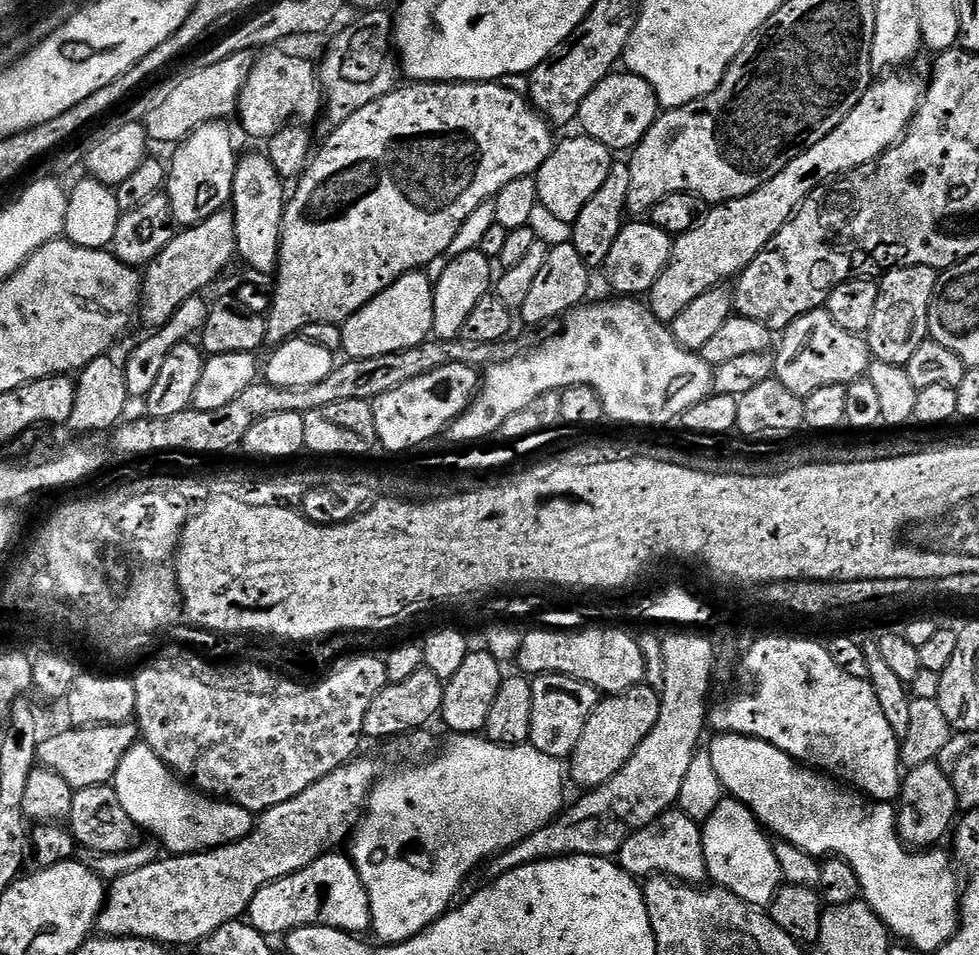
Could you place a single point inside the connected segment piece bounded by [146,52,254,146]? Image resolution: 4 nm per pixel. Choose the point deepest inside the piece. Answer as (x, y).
(213, 92)

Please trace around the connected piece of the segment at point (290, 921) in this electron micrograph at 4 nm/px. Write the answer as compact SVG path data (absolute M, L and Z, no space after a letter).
M333 850L326 856L320 856L310 866L262 886L250 902L247 923L269 938L283 937L295 928L305 928L308 924L340 928L353 934L367 933L372 927L368 891L352 863L351 855L340 854Z

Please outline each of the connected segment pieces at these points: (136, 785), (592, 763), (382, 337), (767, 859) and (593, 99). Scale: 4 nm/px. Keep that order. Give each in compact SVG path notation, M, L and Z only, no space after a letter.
M137 742L124 755L114 777L118 802L133 824L149 832L169 853L188 856L191 852L208 852L224 844L233 844L252 833L253 813L227 800L213 798L181 780L158 758L149 744Z
M635 684L630 690L605 695L594 706L590 718L586 718L586 730L582 730L582 738L578 738L578 746L574 746L570 757L570 780L580 790L591 790L610 782L626 762L642 746L642 738L654 730L654 722L658 722L660 709L659 691L648 684Z
M423 271L408 272L394 286L382 290L378 298L366 302L342 325L342 352L349 360L354 358L378 358L378 354L394 354L410 350L433 335L434 287Z
M723 798L702 824L700 833L711 883L730 890L742 902L767 909L782 887L782 877L773 841L755 814L741 800Z
M627 70L613 71L612 75L602 78L586 94L580 107L578 124L581 124L583 135L602 142L602 146L611 148L613 153L627 153L642 142L646 130L654 126L662 109L650 82L638 78Z

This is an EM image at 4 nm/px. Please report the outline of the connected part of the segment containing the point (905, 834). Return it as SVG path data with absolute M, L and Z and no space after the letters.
M939 763L907 769L896 808L896 828L905 844L916 850L928 850L939 845L936 843L953 831L957 816L958 801L951 775L941 770Z

